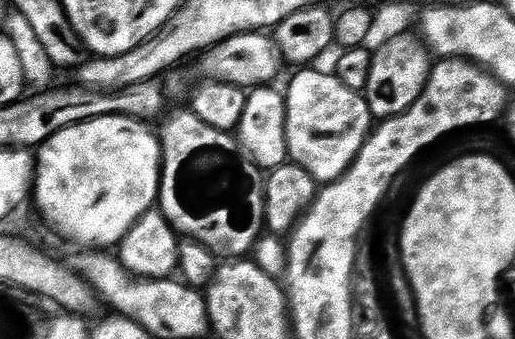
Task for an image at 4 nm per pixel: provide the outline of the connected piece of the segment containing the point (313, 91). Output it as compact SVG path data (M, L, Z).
M299 70L295 77L291 80L291 85L285 88L285 99L287 102L287 154L294 163L303 167L308 174L313 177L320 185L331 183L331 181L341 178L346 174L349 165L355 161L357 154L363 148L363 143L367 140L369 133L373 128L373 117L371 111L367 108L367 101L362 95L353 90L349 90L349 86L345 86L339 80L339 77L327 72L307 72L311 70Z

